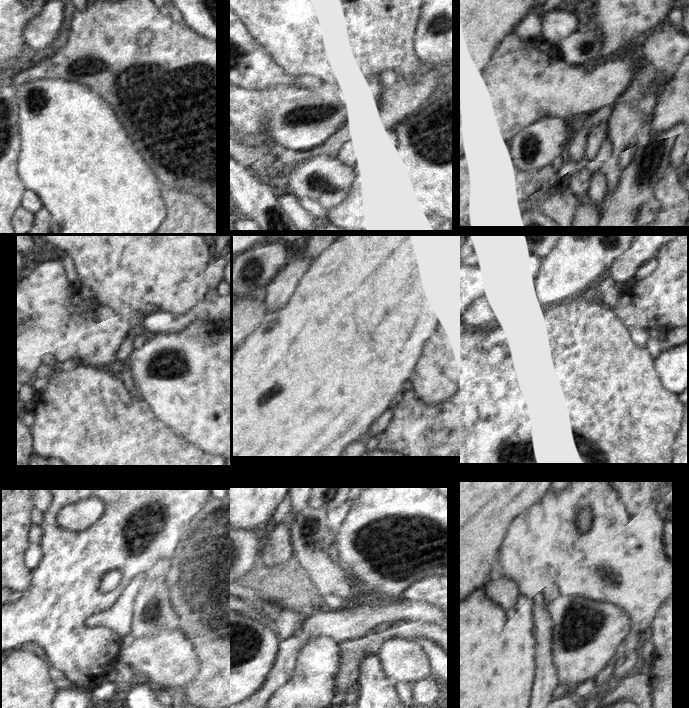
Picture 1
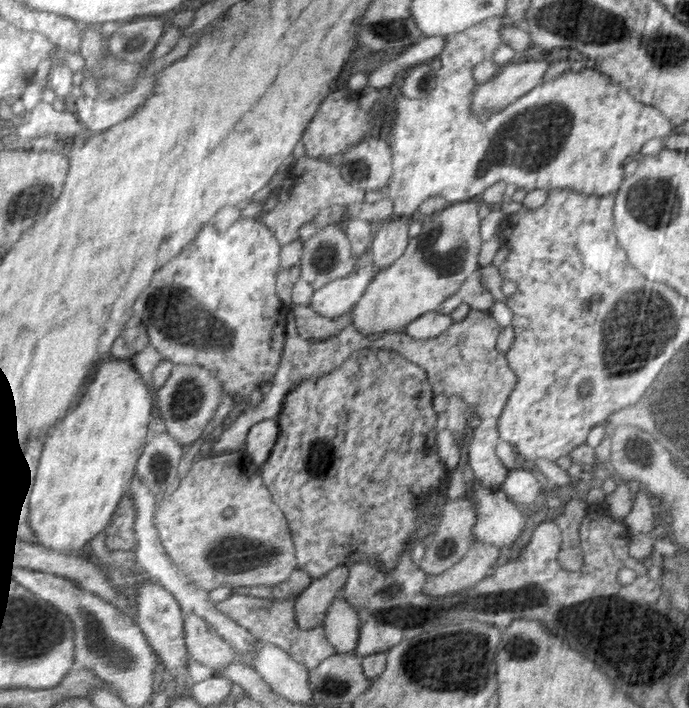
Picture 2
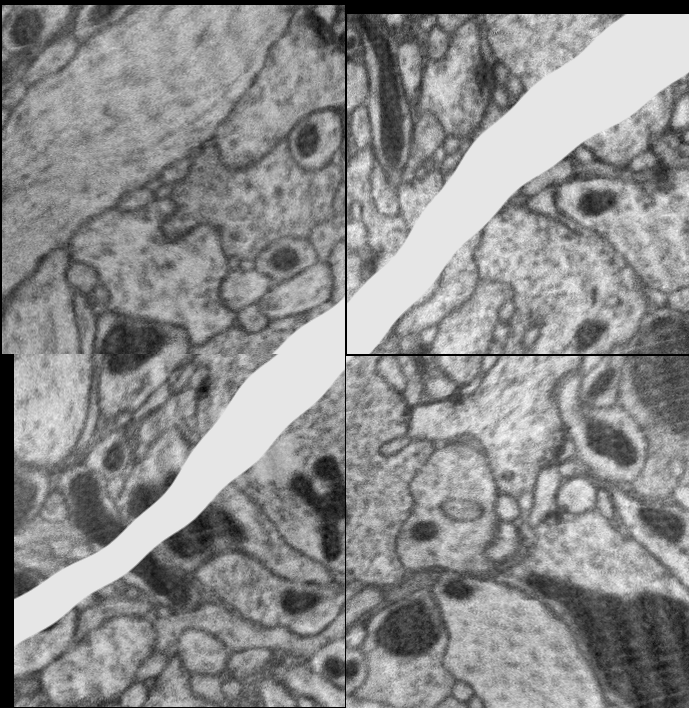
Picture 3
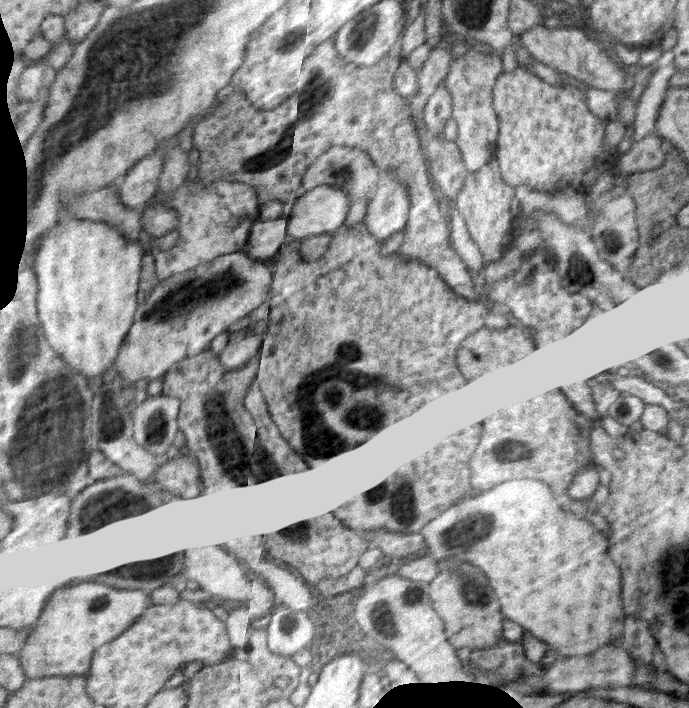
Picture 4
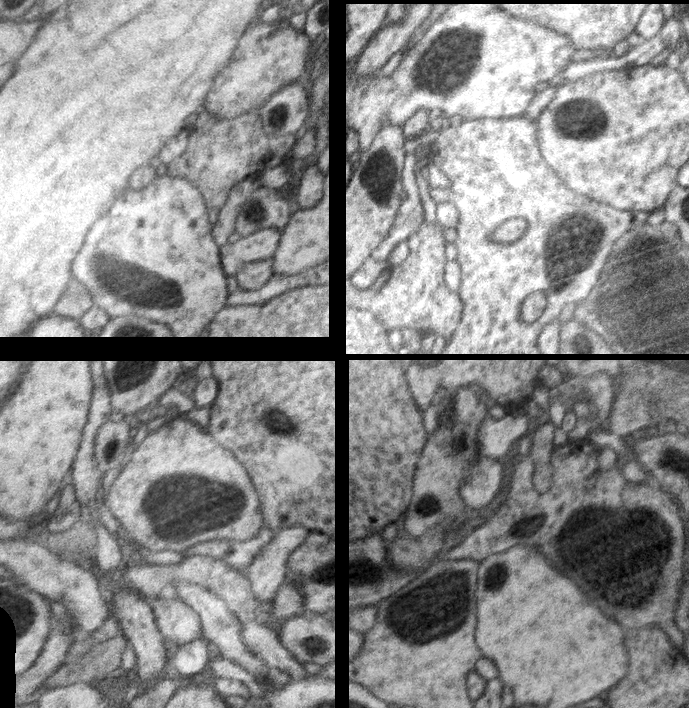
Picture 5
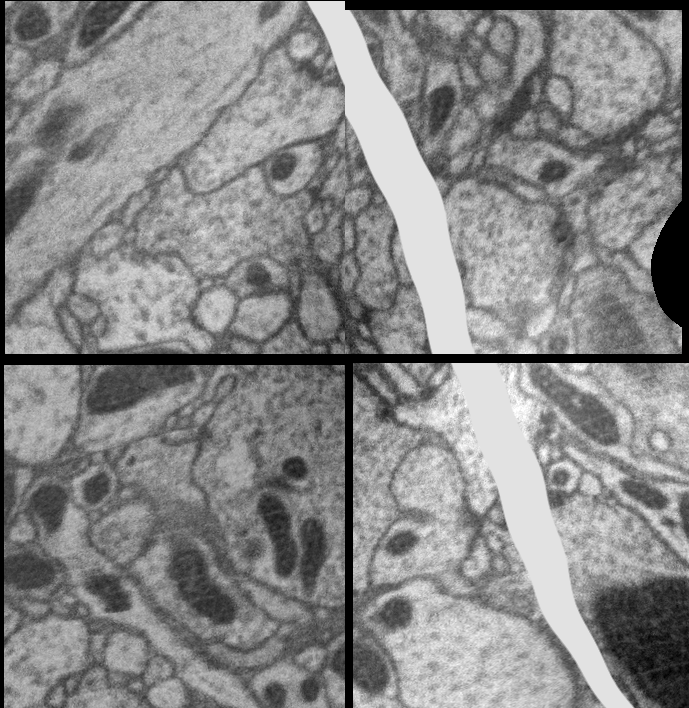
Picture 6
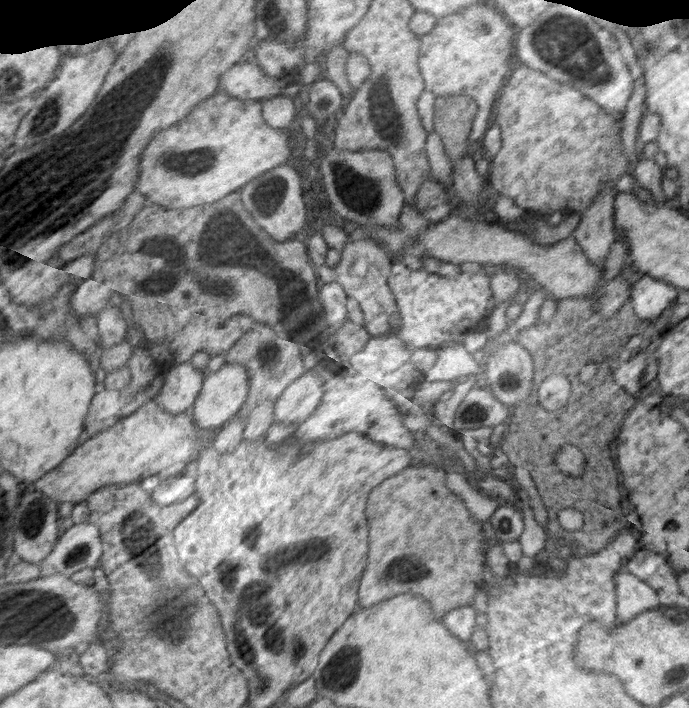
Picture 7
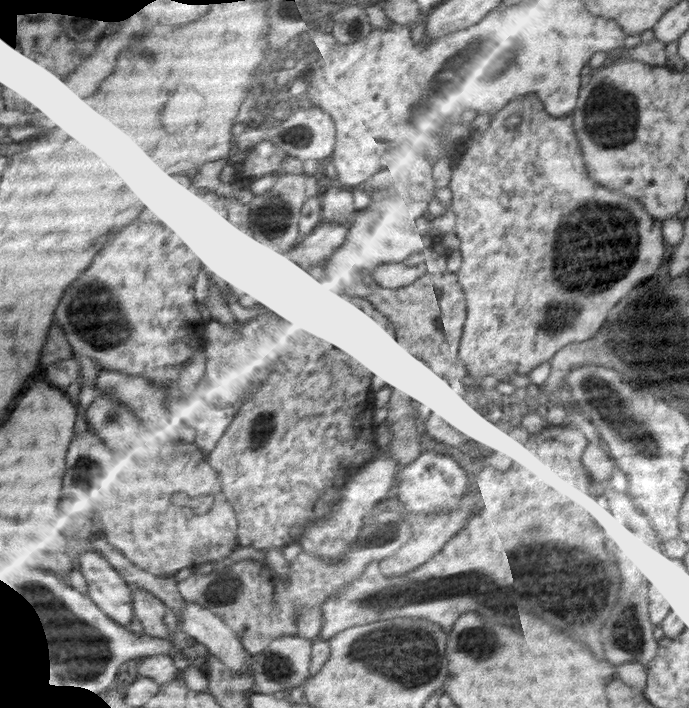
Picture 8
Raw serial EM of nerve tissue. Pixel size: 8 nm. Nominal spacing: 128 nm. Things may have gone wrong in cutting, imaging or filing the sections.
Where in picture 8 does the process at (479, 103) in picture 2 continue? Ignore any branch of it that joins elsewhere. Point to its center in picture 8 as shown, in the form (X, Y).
(467, 9)

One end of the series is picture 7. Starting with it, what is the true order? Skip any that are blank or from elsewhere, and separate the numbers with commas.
7, 4, 6, 3, 1, 5, 2, 8

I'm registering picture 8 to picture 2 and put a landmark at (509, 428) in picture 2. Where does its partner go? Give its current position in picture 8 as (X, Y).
(463, 357)

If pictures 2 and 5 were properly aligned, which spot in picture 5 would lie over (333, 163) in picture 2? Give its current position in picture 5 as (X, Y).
(249, 108)

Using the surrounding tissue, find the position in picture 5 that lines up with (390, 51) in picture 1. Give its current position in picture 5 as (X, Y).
(384, 529)

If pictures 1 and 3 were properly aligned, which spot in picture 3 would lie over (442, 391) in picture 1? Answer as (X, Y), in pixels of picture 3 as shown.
(259, 134)

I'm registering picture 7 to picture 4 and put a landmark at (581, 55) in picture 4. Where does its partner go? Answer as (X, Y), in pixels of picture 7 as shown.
(479, 229)

